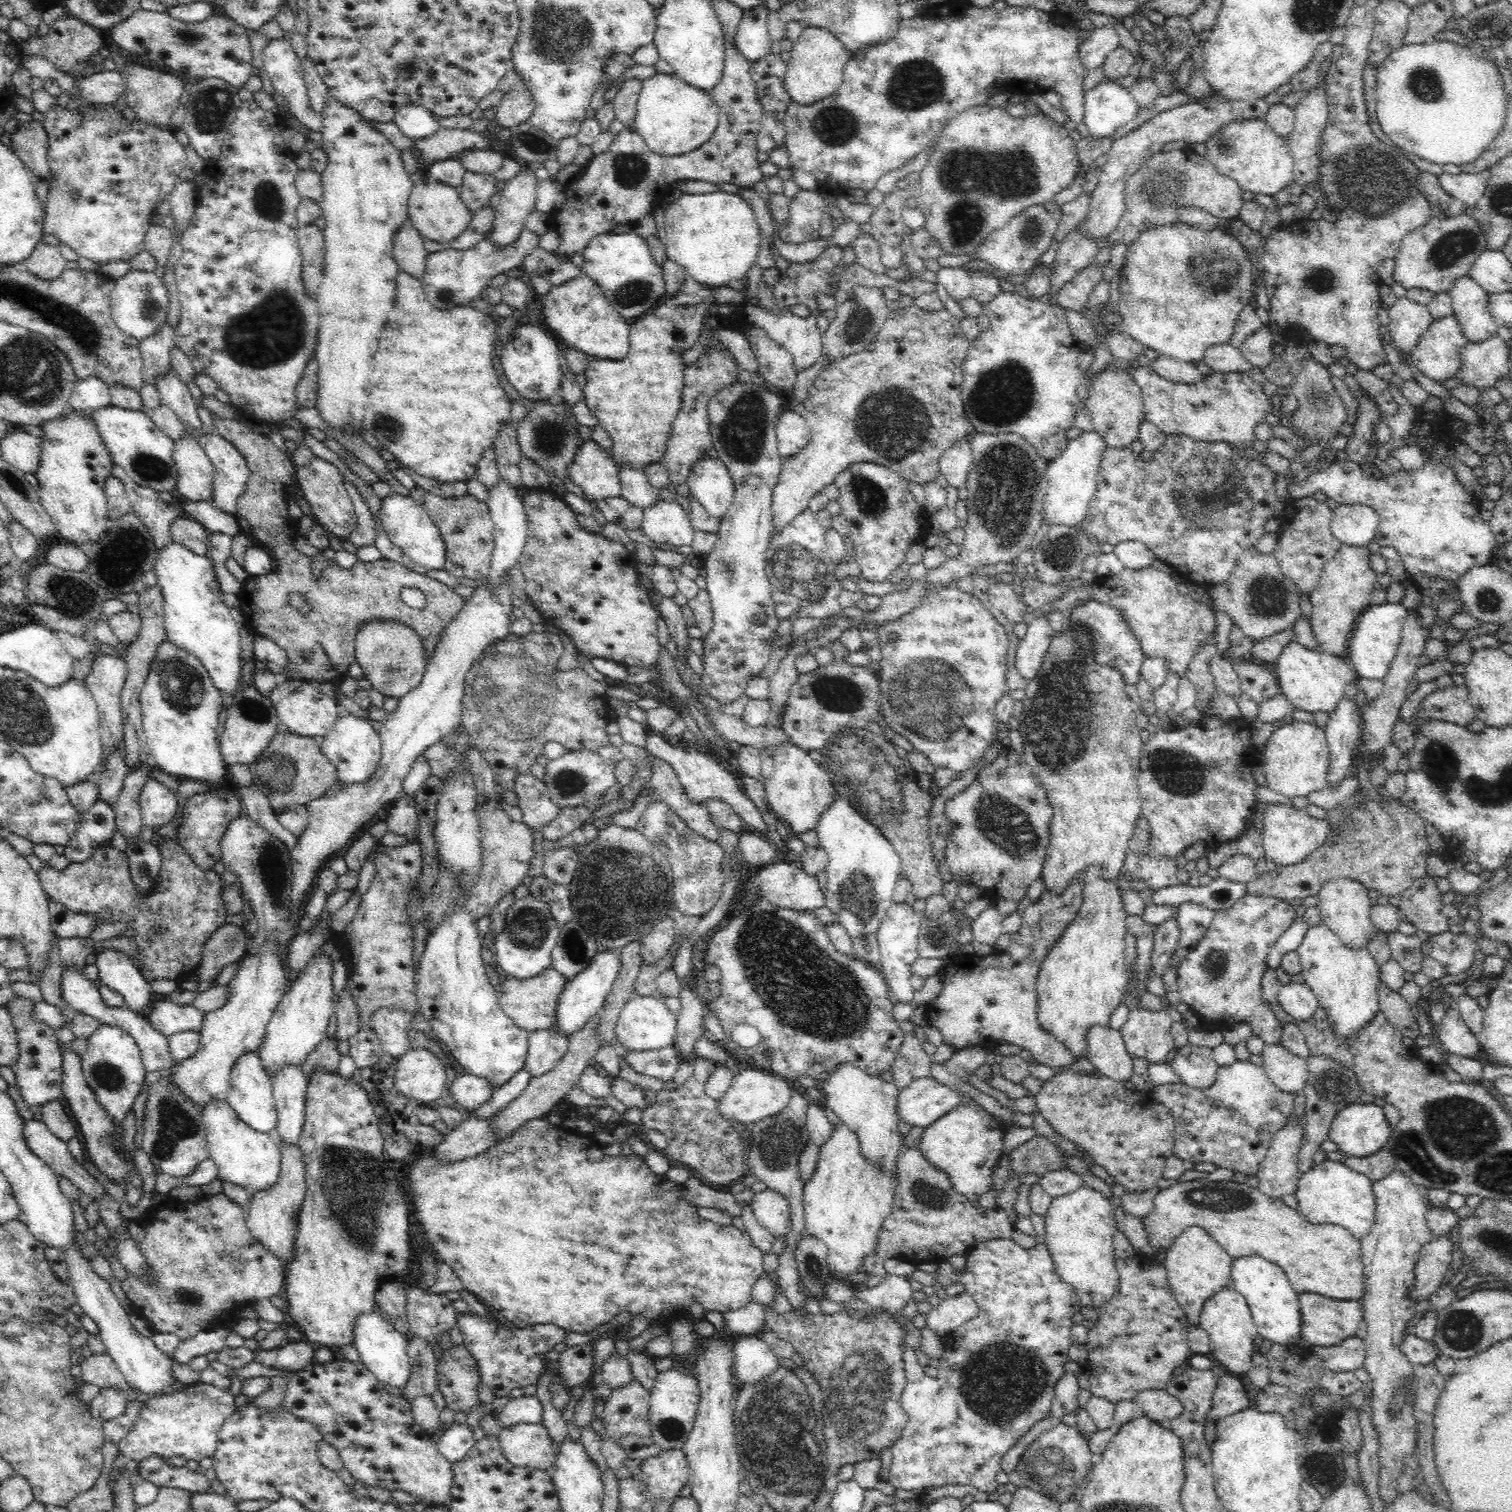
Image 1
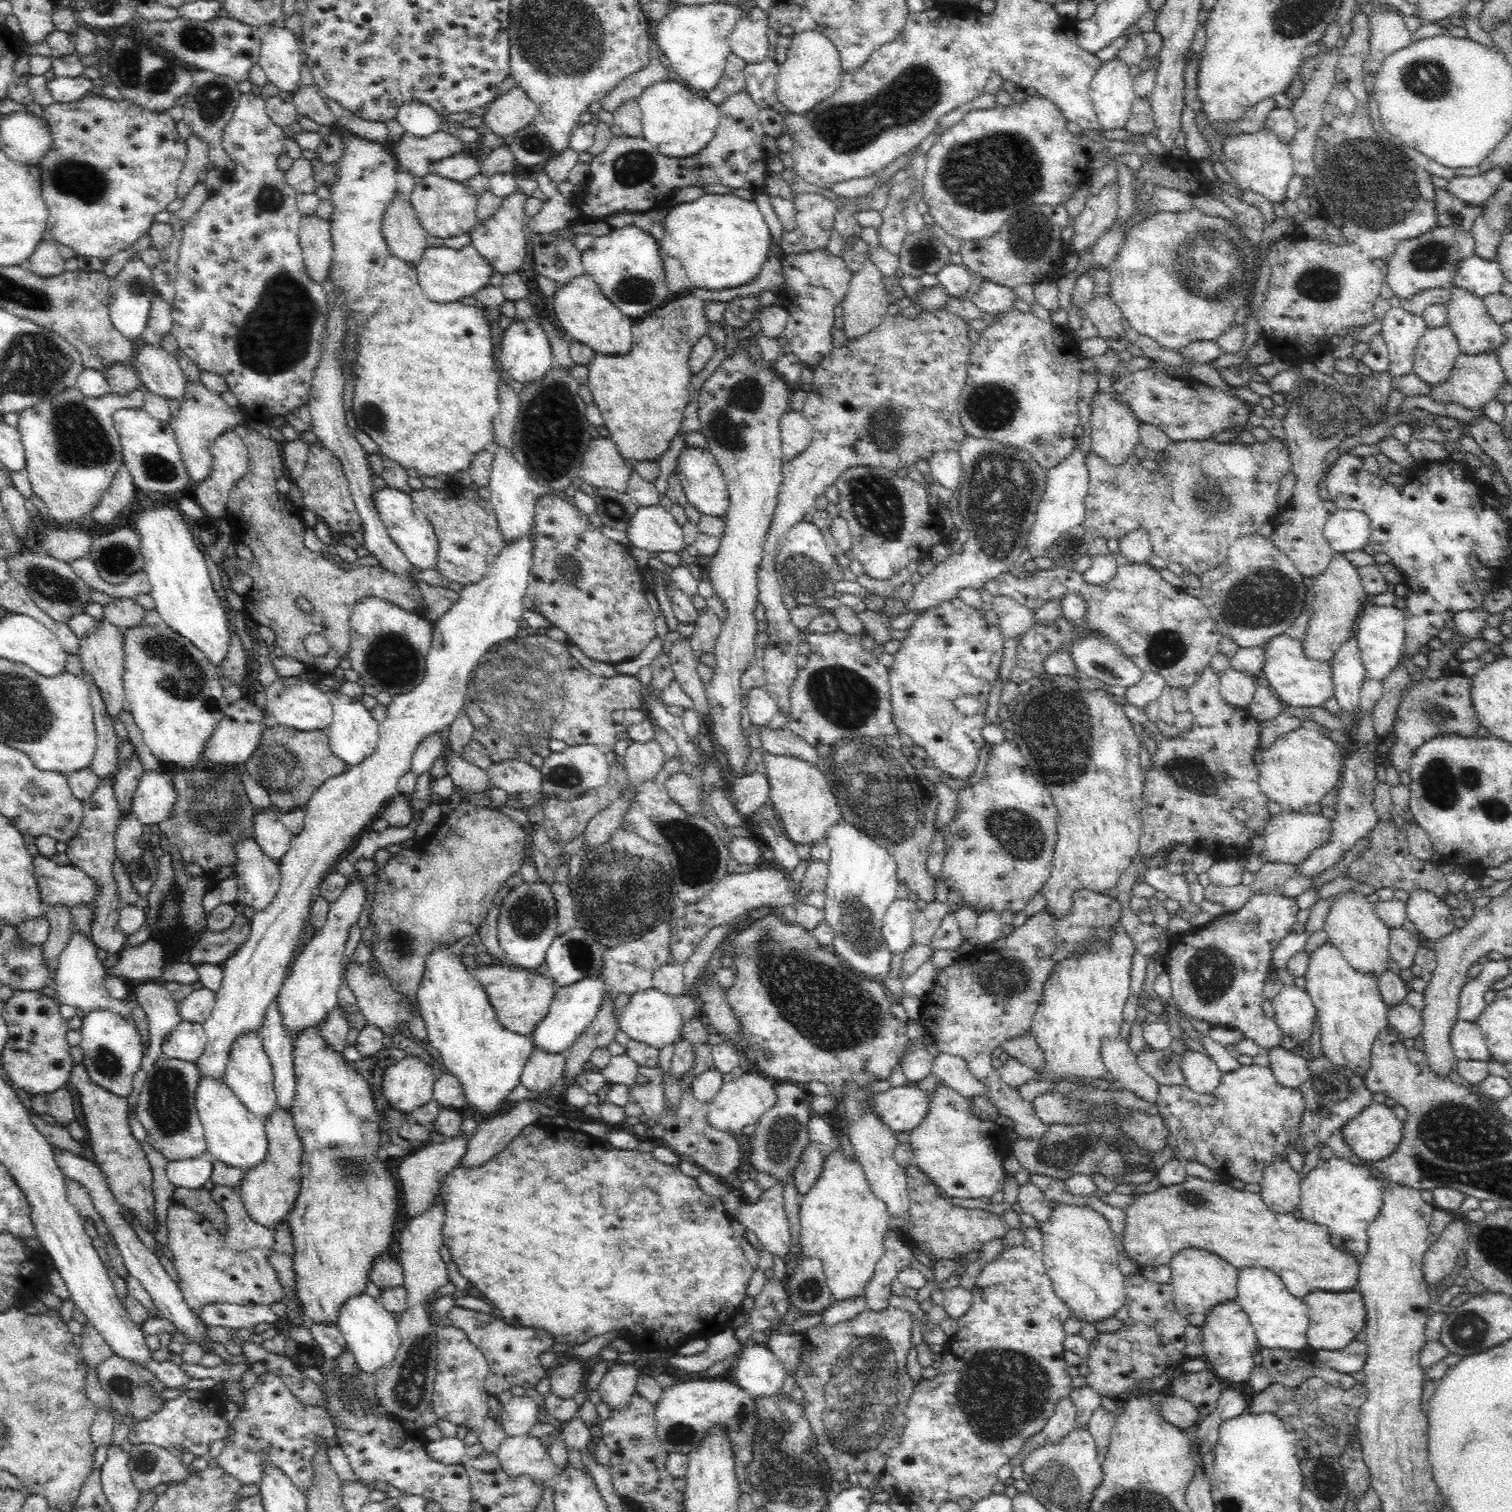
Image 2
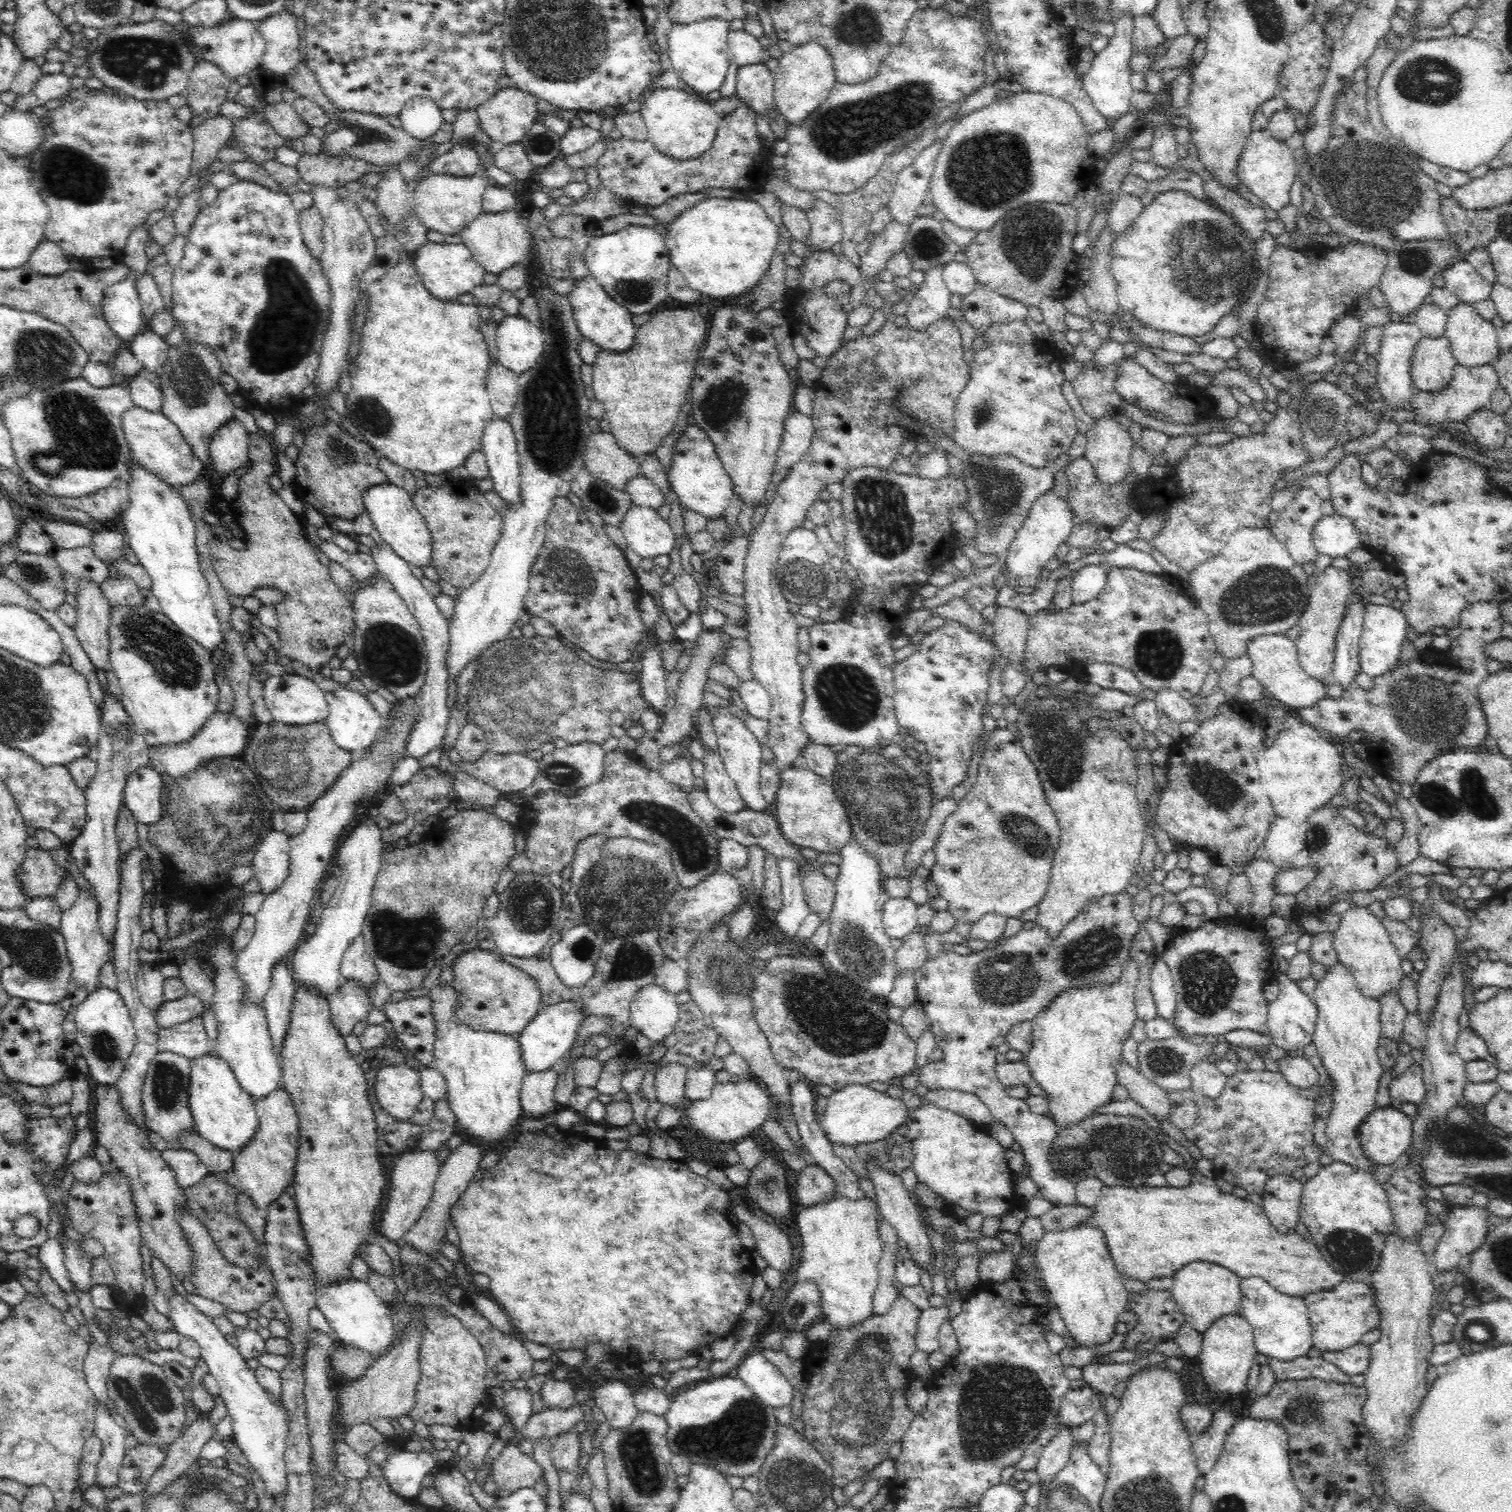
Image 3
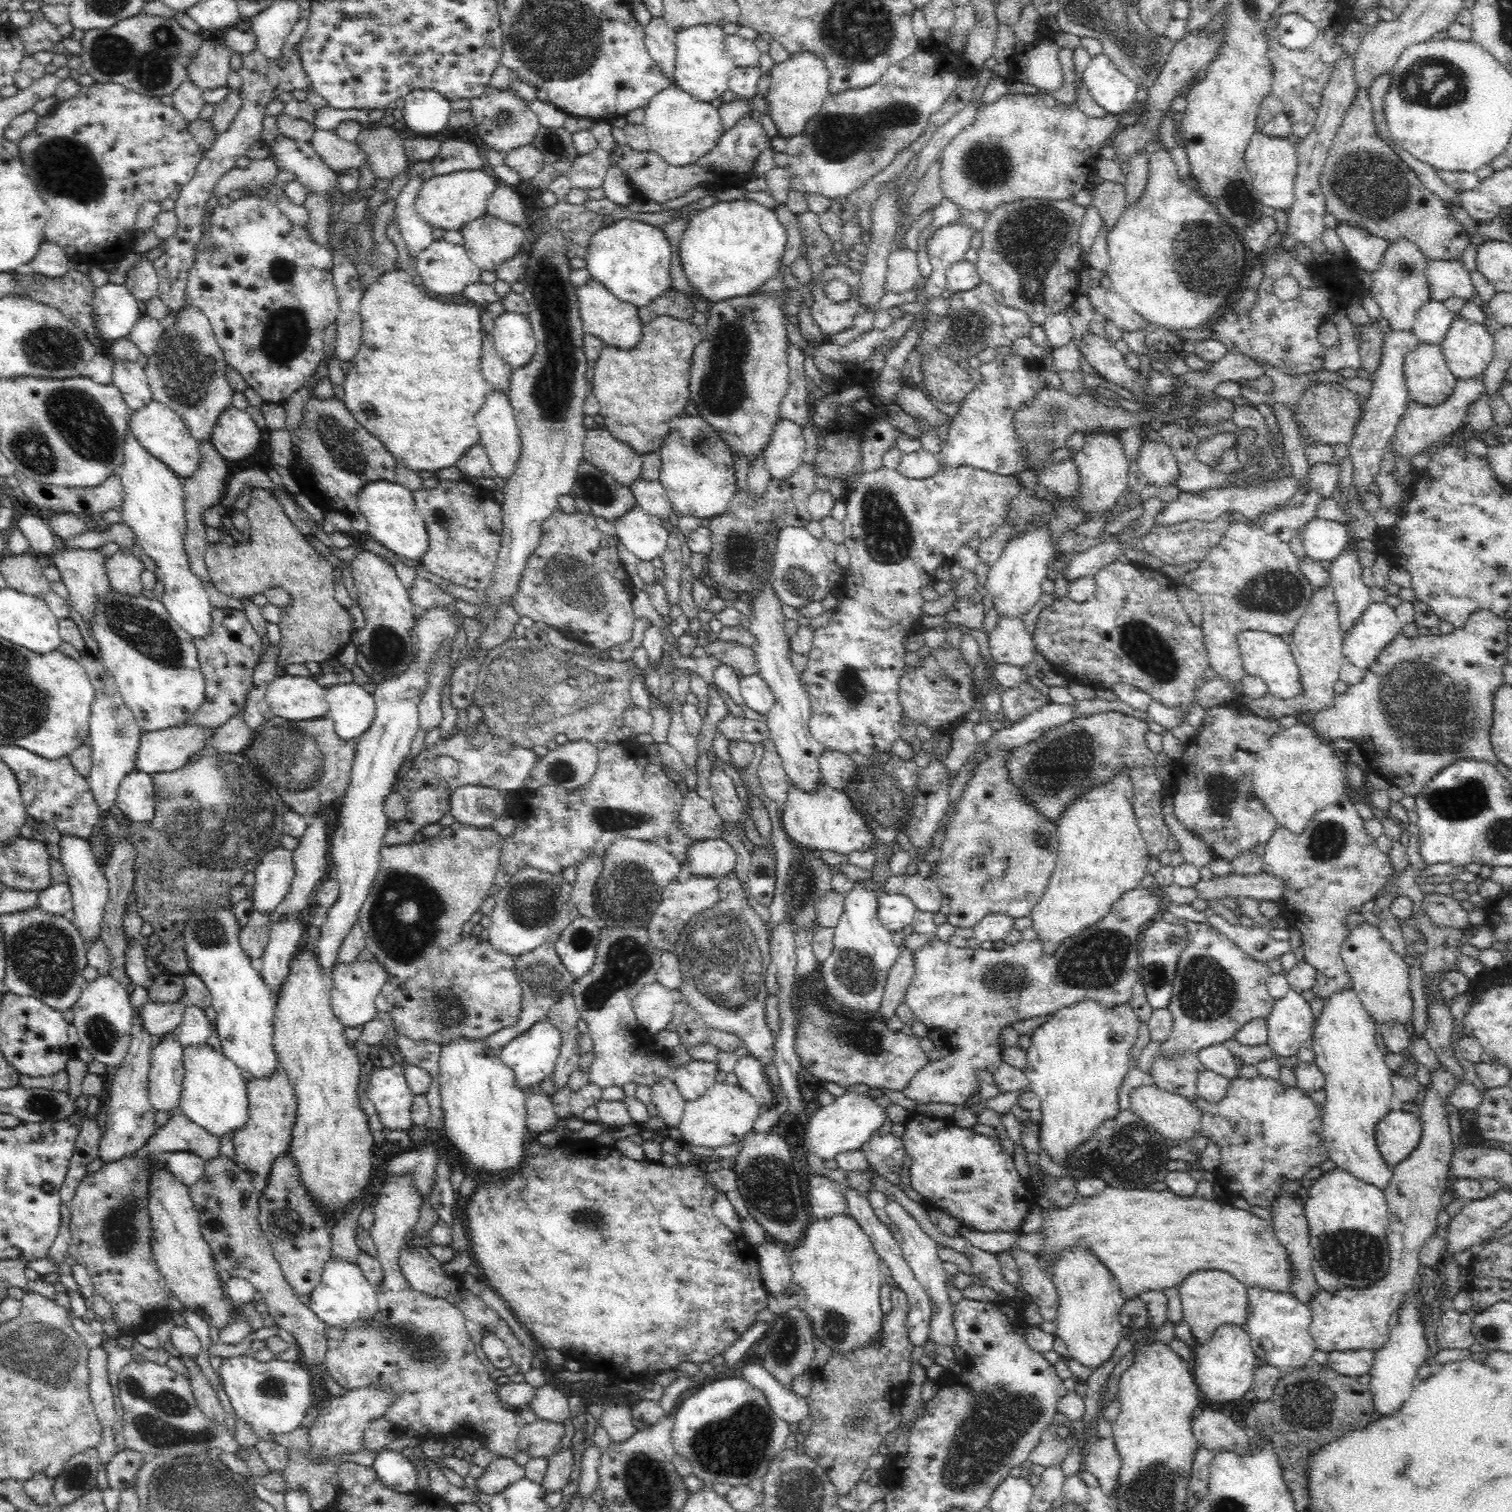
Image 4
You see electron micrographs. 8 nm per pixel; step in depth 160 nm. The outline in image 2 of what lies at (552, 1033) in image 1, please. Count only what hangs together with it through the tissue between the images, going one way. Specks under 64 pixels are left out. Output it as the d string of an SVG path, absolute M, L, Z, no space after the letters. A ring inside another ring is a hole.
M536 1045L530 1058L525 1062L521 1074L521 1084L542 1096L542 1092L552 1090L563 1077L568 1050L552 1053Z

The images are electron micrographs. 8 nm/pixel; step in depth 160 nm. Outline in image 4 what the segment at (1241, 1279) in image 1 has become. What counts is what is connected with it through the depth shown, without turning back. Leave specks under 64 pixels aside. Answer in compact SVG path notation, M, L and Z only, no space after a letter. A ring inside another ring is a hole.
M1248 1285L1247 1286L1247 1321L1244 1324L1246 1332L1250 1337L1250 1342L1254 1351L1254 1354L1257 1358L1263 1358L1266 1362L1276 1368L1282 1369L1283 1371L1289 1371L1293 1369L1298 1369L1301 1366L1304 1366L1308 1361L1313 1359L1314 1351L1317 1350L1316 1343L1309 1333L1309 1328L1311 1325L1311 1312L1309 1306L1304 1304L1296 1298L1291 1292L1274 1292L1272 1289L1262 1288L1260 1285Z

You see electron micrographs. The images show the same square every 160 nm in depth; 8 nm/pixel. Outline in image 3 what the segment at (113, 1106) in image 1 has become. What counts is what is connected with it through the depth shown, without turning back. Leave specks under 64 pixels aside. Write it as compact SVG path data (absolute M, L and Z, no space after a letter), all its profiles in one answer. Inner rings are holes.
M100 988L72 1010L75 1012L75 1040L80 1045L81 1055L88 1063L90 1081L115 1086L136 1044L136 1030L122 997L118 992Z

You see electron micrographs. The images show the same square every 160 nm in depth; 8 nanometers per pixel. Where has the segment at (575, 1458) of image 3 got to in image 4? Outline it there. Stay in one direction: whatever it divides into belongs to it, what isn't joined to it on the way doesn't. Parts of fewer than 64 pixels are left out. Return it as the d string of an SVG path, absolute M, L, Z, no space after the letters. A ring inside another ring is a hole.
M572 1447L558 1448L554 1454L548 1455L547 1472L542 1487L547 1492L556 1492L568 1484L574 1466Z

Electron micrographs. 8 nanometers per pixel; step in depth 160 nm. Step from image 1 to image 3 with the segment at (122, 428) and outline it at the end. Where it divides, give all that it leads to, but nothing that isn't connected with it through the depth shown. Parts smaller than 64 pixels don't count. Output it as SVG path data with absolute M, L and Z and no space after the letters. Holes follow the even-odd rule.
M134 406L124 412L121 422L131 462L168 487L176 490L180 487L187 487L206 472L207 468L200 464L196 456L193 456L178 428L162 412L149 412L144 408Z

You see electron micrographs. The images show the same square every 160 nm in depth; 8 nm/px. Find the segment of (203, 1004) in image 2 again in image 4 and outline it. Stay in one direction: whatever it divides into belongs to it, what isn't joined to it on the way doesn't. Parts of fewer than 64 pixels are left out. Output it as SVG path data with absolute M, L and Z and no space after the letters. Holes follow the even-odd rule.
M148 1001L142 1008L144 1025L156 1036L166 1036L182 1023L186 1013L186 1002L157 1003Z

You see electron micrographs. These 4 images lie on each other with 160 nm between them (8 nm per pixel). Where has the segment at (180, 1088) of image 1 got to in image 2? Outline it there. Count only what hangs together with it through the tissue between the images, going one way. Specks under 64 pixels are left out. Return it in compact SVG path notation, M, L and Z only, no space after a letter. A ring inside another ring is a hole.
M530 534L518 543L506 546L502 553L496 556L492 566L488 568L486 576L474 584L465 585L459 592L460 598L440 618L432 623L431 645L425 658L424 679L414 689L407 693L392 696L388 705L386 718L379 723L379 741L374 752L368 758L364 758L362 764L355 768L346 768L342 774L332 776L322 787L317 788L309 798L305 809L303 829L293 836L289 849L280 858L281 886L274 901L267 907L266 911L256 914L251 920L251 932L248 940L240 949L224 962L221 989L215 992L216 1000L211 1016L201 1026L207 1035L207 1043L204 1054L195 1060L200 1079L225 1082L225 1072L228 1066L232 1045L240 1036L249 1033L258 1034L263 1028L268 1006L283 987L284 980L288 978L289 969L292 966L292 957L300 944L300 935L308 925L310 908L314 901L316 888L320 887L322 880L334 868L338 856L348 850L362 833L376 818L376 812L384 808L384 804L399 794L398 780L406 776L411 770L411 760L416 748L422 740L428 736L441 734L446 726L450 726L456 716L464 711L468 680L475 664L482 655L493 645L518 634L520 628L518 622L522 618L522 599L526 596L528 588L529 568L532 564L532 541Z

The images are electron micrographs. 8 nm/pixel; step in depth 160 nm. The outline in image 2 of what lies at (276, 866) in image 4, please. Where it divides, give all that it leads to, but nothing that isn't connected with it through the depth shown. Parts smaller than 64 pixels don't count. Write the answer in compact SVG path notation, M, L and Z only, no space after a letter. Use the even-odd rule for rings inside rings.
M254 806L252 824L254 838L262 851L270 857L274 857L280 864L281 856L289 849L293 835L290 835L286 826L278 818L278 808L259 808Z

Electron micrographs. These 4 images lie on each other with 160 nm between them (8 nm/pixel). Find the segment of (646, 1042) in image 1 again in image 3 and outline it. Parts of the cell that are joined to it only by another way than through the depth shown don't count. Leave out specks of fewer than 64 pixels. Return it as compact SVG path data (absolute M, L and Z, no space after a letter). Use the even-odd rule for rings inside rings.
M655 982L641 988L630 1003L630 1027L646 1036L652 1044L672 1034L679 1024L679 1004L675 994Z

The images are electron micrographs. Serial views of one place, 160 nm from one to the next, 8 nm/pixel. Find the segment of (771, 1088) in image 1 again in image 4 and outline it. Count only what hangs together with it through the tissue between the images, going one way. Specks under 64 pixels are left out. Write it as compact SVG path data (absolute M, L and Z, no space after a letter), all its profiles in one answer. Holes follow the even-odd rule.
M716 1082L702 1098L686 1101L682 1120L677 1128L680 1137L688 1144L720 1148L720 1146L728 1146L743 1140L748 1132L753 1130L753 1125L762 1110L764 1108L756 1097L744 1087Z

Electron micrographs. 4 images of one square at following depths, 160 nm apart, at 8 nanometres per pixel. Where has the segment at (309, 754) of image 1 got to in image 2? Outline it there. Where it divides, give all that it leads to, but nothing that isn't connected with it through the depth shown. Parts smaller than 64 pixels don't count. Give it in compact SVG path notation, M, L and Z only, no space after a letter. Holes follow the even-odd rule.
M278 724L265 728L258 748L248 762L250 764L244 764L248 774L268 792L273 806L279 812L304 808L317 788L322 787L332 776L338 776L346 770L344 762L332 754L328 737L323 731L300 732Z

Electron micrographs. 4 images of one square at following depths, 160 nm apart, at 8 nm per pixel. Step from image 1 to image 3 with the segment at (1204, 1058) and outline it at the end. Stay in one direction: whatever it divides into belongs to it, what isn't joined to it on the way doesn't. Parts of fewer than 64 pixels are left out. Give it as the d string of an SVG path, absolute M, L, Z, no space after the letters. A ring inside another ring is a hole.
M1208 1060L1193 1064L1189 1075L1193 1092L1211 1099L1220 1096L1228 1078L1218 1070L1218 1066L1209 1063Z

